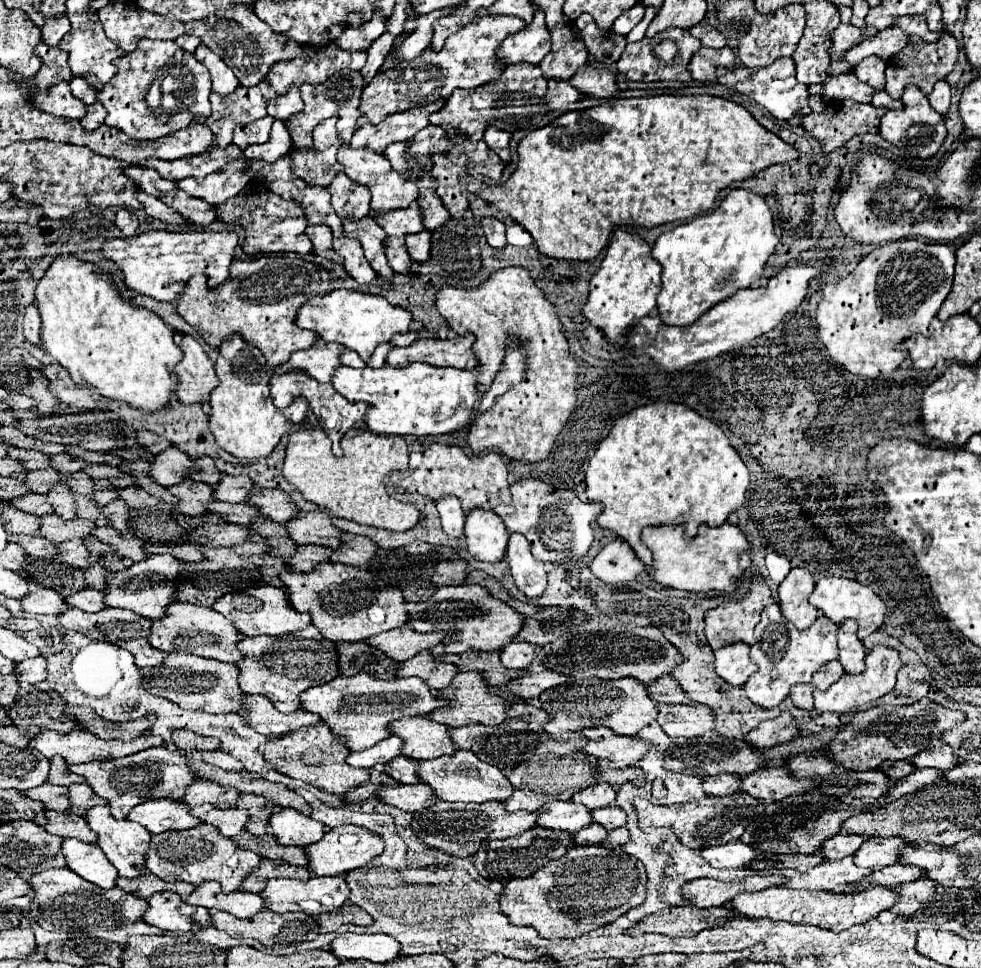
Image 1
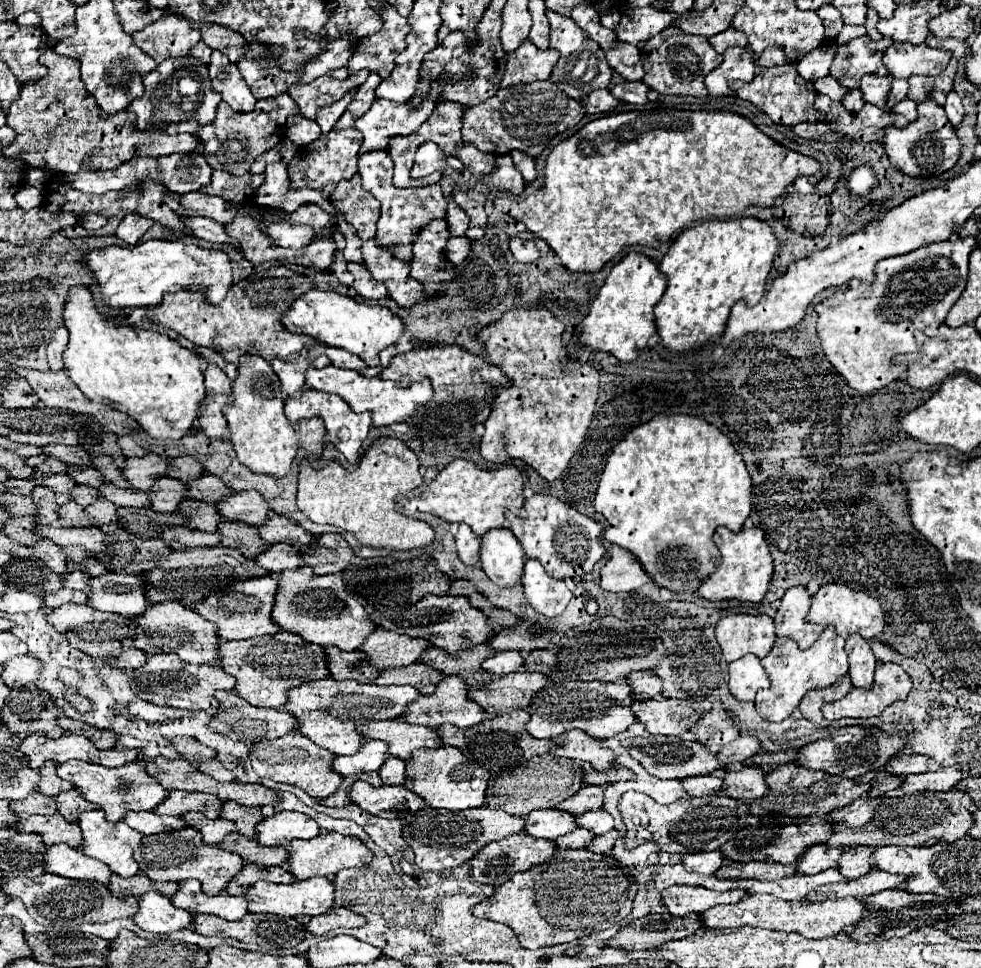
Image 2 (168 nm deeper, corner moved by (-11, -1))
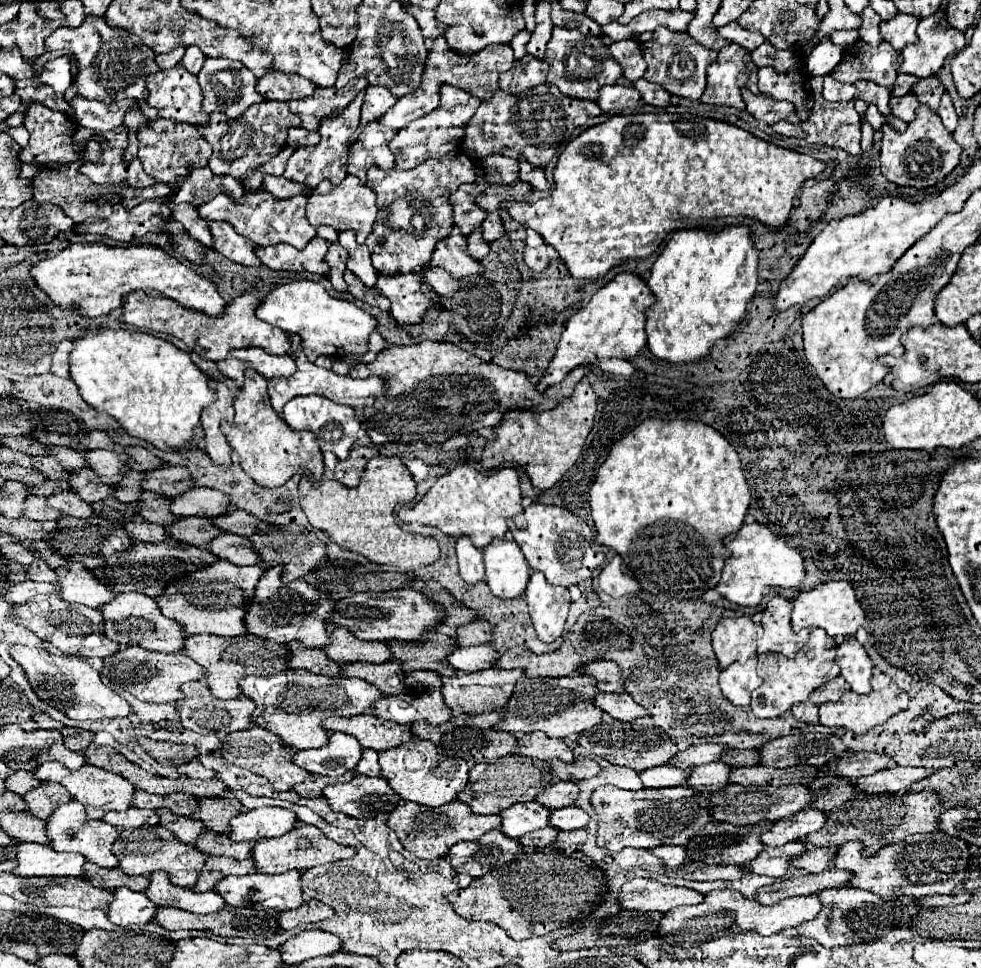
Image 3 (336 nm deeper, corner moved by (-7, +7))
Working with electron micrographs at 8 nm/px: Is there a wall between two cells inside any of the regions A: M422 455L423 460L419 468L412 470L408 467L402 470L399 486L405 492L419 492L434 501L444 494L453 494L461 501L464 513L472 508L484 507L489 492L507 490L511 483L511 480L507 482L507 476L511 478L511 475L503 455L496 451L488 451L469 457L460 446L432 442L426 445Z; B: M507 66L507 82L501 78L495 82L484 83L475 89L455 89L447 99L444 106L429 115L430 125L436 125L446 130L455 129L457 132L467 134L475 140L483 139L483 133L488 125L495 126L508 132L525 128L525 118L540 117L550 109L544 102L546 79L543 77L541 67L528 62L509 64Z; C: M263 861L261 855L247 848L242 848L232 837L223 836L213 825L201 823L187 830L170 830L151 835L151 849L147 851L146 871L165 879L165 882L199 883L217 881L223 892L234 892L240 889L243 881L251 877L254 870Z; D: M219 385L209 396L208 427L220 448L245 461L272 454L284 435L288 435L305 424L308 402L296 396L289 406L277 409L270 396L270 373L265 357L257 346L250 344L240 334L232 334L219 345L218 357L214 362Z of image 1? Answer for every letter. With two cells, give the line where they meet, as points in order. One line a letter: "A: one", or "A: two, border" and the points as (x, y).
A: one
B: one
C: one
D: one

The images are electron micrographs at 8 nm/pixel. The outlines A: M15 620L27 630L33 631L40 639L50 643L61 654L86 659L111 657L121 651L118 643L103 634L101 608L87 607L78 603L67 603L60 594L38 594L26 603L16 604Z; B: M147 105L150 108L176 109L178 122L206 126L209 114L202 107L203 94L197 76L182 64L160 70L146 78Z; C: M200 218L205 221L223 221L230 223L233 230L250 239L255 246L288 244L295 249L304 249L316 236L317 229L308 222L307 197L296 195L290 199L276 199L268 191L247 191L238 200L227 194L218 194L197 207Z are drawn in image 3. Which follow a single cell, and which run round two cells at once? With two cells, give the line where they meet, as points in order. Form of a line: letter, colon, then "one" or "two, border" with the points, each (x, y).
A: one
B: one
C: one

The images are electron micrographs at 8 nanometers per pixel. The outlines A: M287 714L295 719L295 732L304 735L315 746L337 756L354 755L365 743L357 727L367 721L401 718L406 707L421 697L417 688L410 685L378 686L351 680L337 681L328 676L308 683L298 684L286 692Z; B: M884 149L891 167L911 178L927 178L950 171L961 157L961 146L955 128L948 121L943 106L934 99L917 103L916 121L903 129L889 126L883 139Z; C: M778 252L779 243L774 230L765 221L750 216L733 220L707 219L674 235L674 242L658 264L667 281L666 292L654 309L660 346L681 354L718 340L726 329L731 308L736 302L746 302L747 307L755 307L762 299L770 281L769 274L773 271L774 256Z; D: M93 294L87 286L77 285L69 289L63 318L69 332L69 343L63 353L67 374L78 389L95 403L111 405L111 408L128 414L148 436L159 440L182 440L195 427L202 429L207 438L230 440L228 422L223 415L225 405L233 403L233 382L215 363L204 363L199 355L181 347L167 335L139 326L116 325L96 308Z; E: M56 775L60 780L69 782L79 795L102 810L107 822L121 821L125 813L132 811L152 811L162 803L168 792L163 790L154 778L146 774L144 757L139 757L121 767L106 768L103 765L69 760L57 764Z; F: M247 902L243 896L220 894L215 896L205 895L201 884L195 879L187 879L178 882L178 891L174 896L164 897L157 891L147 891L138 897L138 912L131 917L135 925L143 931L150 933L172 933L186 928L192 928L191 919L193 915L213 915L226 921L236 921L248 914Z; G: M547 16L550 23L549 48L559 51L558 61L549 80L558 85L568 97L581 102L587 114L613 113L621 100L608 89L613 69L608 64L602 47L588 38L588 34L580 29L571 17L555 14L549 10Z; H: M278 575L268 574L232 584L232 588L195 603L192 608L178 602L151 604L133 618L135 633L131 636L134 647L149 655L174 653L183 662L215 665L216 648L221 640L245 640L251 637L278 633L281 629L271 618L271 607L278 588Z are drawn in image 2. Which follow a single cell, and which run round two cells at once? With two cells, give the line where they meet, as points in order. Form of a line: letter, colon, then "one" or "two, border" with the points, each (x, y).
A: one
B: one
C: one
D: two, border (205, 363), (202, 372), (206, 395), (195, 422), (196, 426)
E: one
F: two, border (170, 898), (169, 900), (175, 906), (193, 914)
G: two, border (607, 88), (592, 90), (581, 101)
H: two, border (190, 608), (211, 622), (214, 626), (214, 634), (221, 639)

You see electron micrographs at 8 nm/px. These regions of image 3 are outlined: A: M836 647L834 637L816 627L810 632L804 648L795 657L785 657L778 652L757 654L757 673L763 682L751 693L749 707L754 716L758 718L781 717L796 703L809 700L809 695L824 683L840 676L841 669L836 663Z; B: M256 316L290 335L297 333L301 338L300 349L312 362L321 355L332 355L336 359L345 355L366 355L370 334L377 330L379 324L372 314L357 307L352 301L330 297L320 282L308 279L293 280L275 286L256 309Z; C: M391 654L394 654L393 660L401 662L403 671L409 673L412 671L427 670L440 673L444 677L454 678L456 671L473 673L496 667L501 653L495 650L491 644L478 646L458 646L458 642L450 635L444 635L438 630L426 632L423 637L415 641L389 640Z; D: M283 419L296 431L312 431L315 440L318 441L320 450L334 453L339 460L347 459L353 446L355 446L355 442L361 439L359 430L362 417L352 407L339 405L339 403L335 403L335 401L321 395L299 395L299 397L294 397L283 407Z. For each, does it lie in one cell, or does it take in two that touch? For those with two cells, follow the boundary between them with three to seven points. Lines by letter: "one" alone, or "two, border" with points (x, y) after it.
A: one
B: one
C: two, border (459, 648), (456, 648), (446, 657), (446, 661), (456, 670)
D: one

